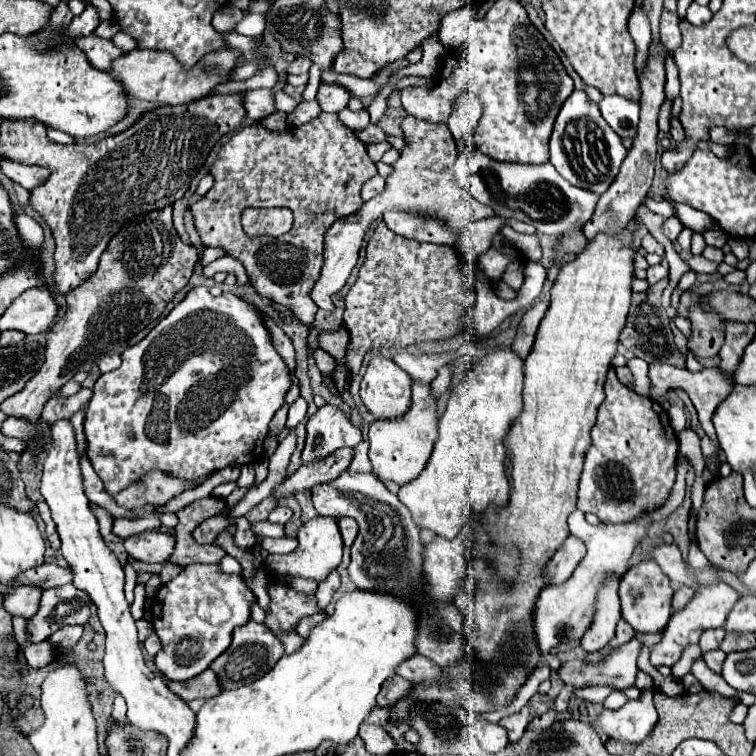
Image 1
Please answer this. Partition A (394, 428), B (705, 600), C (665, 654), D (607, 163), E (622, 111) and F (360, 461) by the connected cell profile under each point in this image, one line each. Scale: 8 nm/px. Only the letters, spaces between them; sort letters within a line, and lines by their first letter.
A
B C
D
E
F

